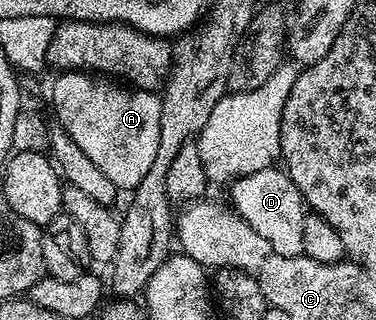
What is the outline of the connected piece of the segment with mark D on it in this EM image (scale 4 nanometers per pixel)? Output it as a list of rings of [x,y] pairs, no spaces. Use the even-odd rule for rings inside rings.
[[[273,167],[237,177],[231,182],[230,189],[231,208],[235,209],[247,225],[254,227],[254,231],[258,231],[258,235],[262,235],[266,243],[270,243],[273,251],[287,257],[299,257],[303,254],[302,233],[306,216],[304,197],[283,168]]]

